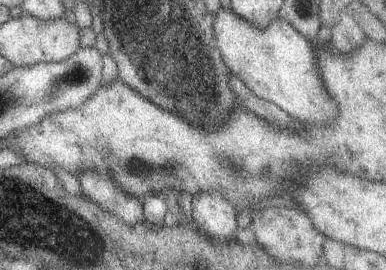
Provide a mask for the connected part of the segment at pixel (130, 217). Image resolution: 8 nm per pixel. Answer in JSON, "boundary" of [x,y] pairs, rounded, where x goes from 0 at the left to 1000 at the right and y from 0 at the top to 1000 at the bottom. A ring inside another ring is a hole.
{"boundary":[[[269,637],[197,644],[218,733],[329,837],[368,819],[368,756],[355,733],[329,726]]]}

